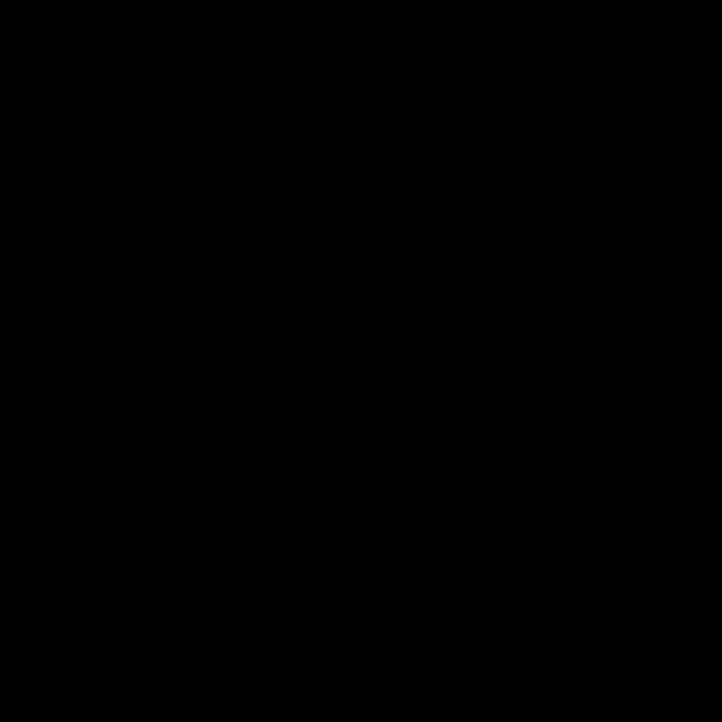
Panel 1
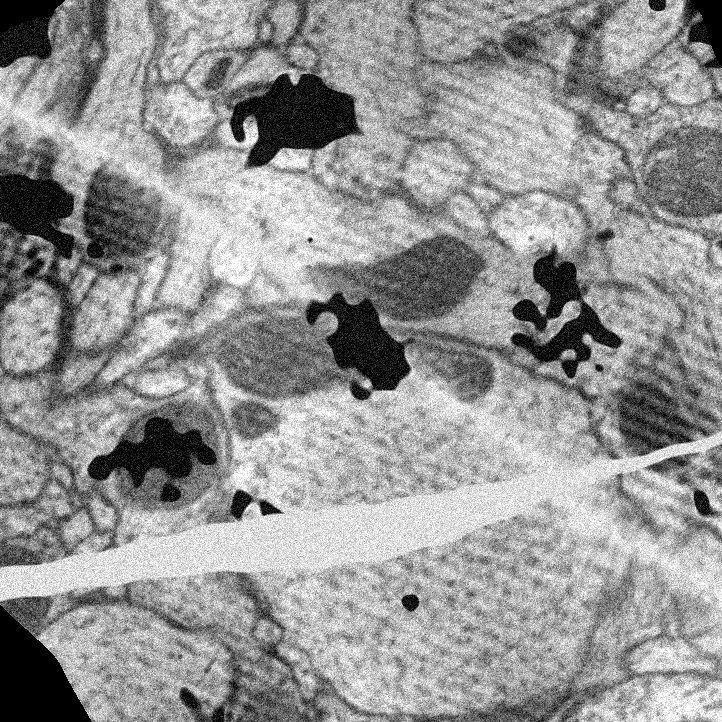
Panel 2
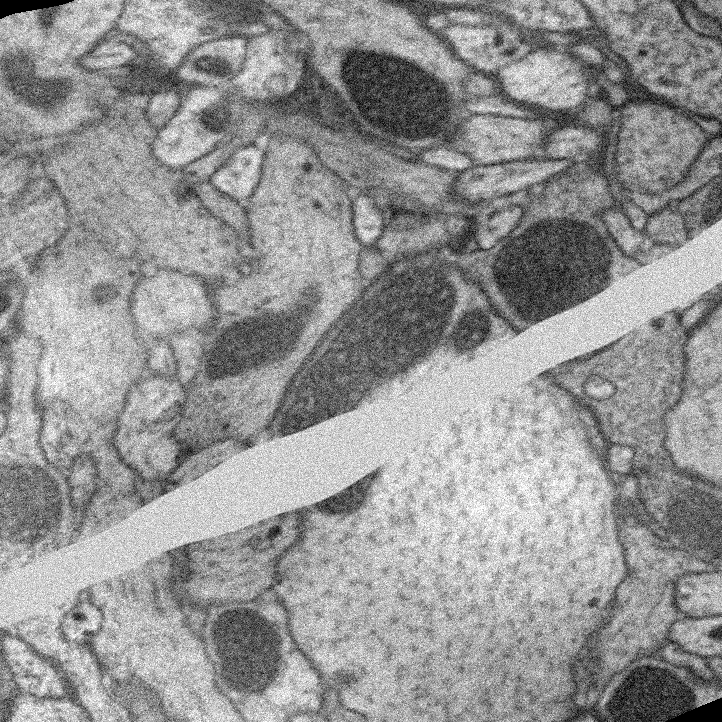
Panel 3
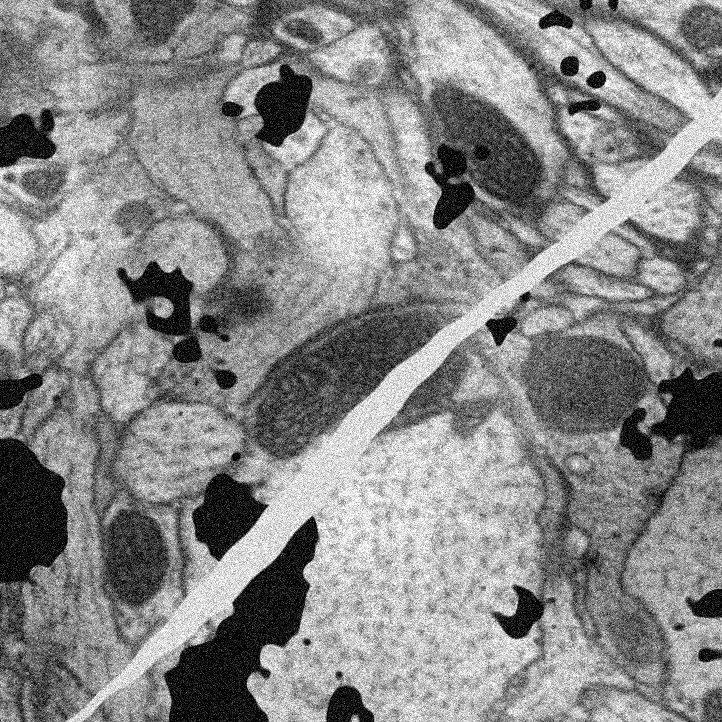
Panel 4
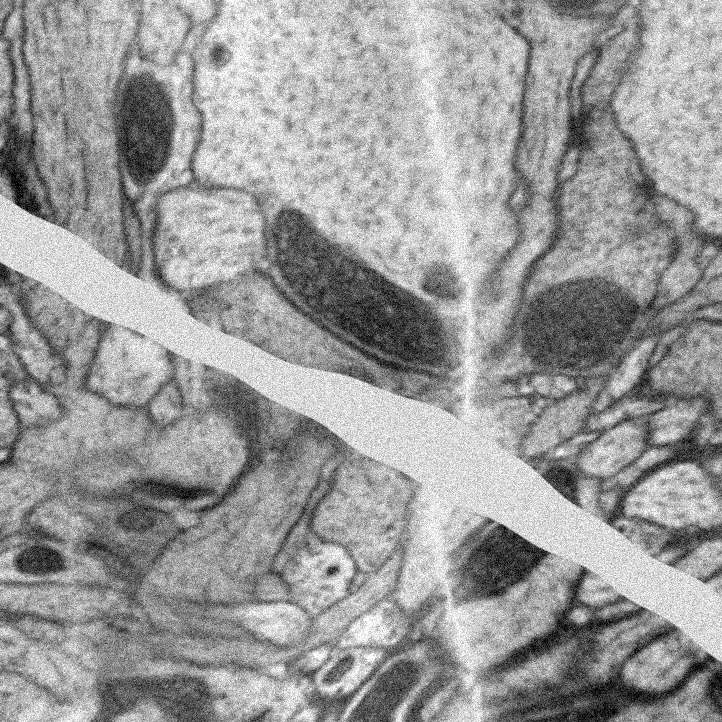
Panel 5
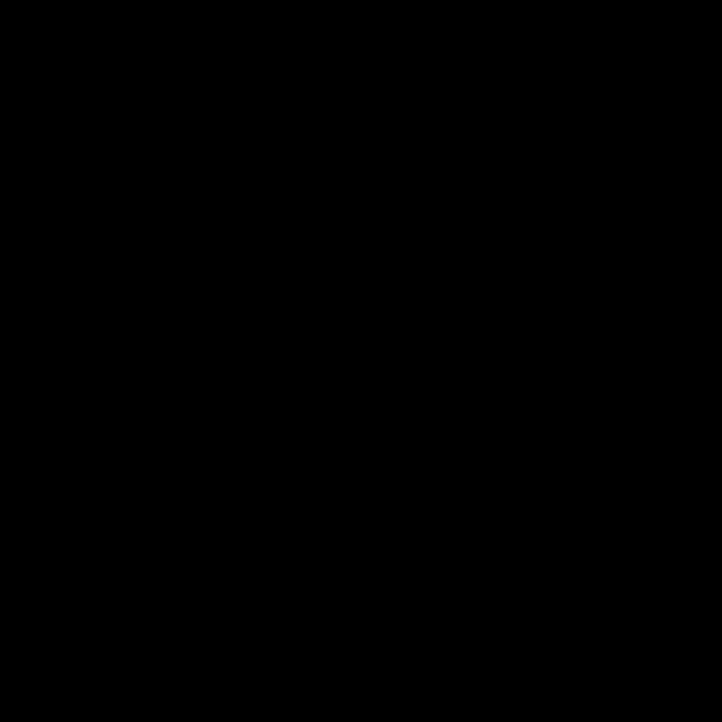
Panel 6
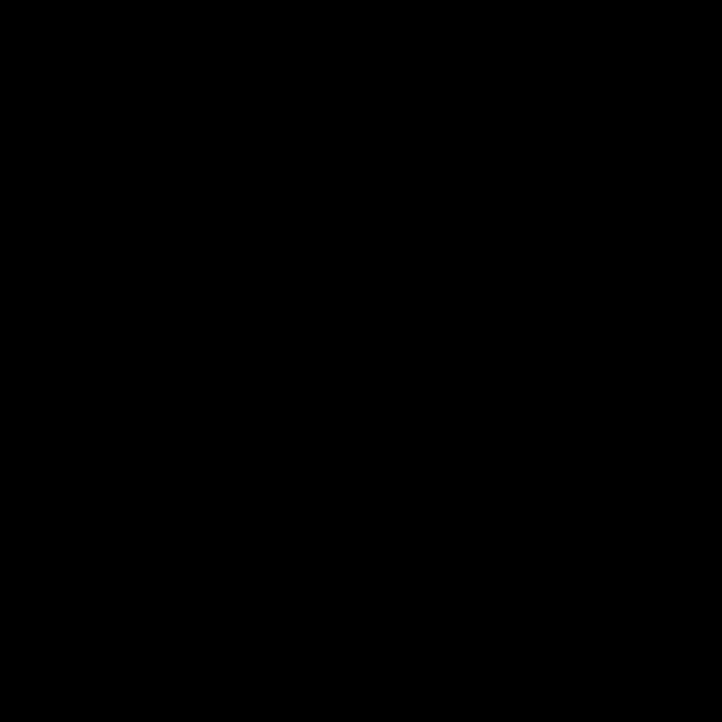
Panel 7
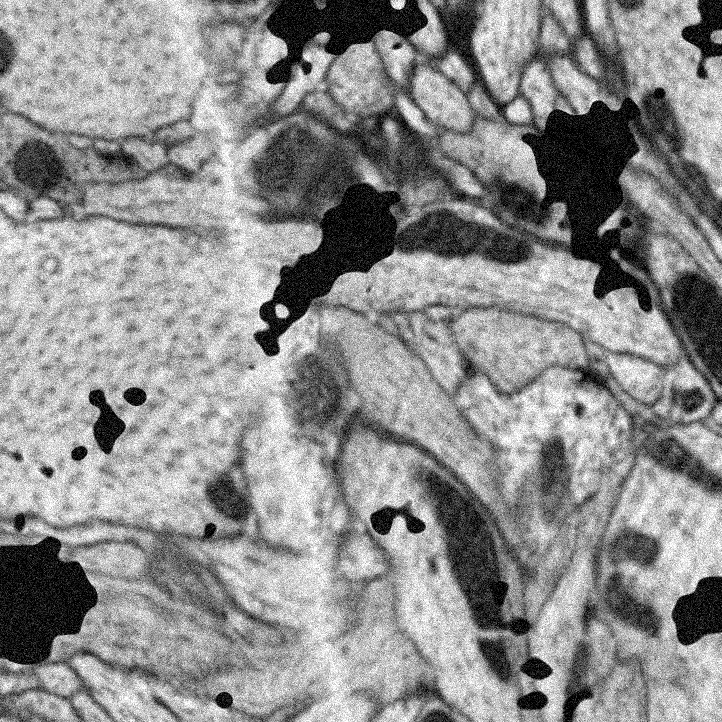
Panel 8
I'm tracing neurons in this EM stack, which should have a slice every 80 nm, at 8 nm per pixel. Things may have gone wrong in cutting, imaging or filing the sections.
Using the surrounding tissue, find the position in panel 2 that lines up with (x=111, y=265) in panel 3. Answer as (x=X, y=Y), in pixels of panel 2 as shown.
(x=447, y=113)

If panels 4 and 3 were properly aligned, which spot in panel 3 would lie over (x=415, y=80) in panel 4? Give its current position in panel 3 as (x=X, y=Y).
(x=321, y=73)

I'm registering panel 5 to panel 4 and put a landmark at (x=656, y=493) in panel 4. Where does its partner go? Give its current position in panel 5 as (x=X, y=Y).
(x=654, y=199)

